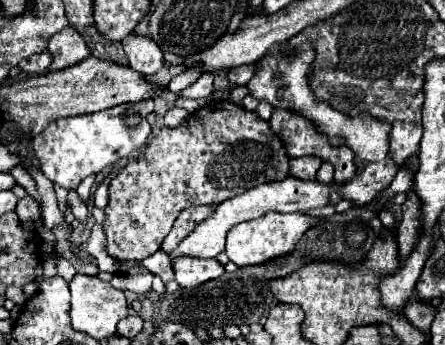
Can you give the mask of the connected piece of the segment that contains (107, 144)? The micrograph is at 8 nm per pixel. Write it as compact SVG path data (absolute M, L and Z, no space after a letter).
M148 99L50 123L40 135L36 135L36 139L32 139L34 155L40 163L40 169L54 185L60 185L68 191L76 189L82 179L102 173L106 167L116 165L120 159L132 157L132 153L138 153L146 145L152 133L146 117L152 111L154 101Z

